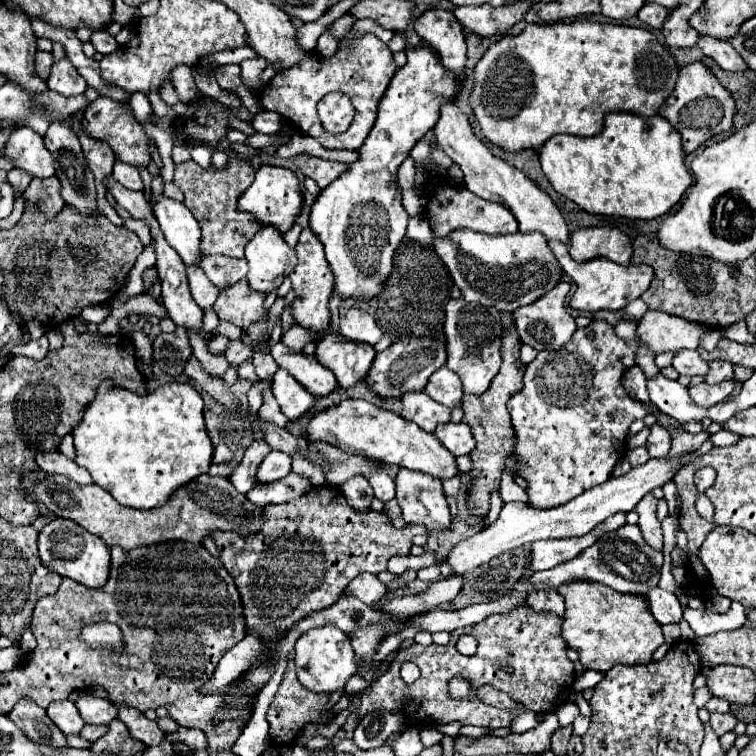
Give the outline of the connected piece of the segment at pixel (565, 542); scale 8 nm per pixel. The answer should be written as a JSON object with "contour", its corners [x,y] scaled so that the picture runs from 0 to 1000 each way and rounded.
{"contour":[[[812,679],[810,684],[804,684],[802,689],[788,694],[788,700],[783,700],[783,705],[778,705],[772,710],[735,713],[735,716],[706,716],[704,718],[701,758],[722,755],[722,753],[730,753],[746,742],[759,739],[775,724],[786,721],[802,702],[812,702],[812,700],[823,697],[825,692],[828,692],[828,679]]]}

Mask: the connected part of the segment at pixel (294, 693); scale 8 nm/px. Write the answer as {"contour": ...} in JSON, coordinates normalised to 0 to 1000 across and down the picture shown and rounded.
{"contour":[[[381,872],[370,911],[368,911],[362,927],[354,935],[354,948],[352,951],[357,956],[357,967],[354,967],[357,978],[368,978],[368,985],[386,985],[392,980],[392,970],[397,970],[405,956],[418,954],[418,951],[423,951],[429,946],[429,935],[431,935],[434,925],[437,922],[418,919],[418,917],[405,917],[405,911],[397,906],[397,901],[394,901],[394,896],[389,890],[386,872]]]}

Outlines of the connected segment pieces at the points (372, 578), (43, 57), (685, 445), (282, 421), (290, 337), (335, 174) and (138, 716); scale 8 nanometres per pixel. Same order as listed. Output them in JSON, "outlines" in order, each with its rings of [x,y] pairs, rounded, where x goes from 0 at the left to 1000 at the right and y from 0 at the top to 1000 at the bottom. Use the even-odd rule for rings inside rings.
{"outlines":[[[[479,758],[476,763],[471,763],[460,771],[460,776],[455,779],[455,787],[471,790],[484,800],[497,803],[505,795],[505,790],[511,790],[511,776],[508,776],[508,771],[500,769],[497,761]]],[[[48,67],[48,97],[56,102],[56,104],[63,104],[66,99],[66,91],[69,91],[69,70],[61,70],[61,67]]],[[[897,567],[897,573],[889,575],[892,586],[889,586],[889,594],[886,594],[886,602],[897,602],[899,597],[907,597],[907,594],[926,594],[926,589],[934,583],[937,573],[923,573],[923,575],[913,575],[907,573],[905,567]]],[[[360,517],[349,522],[349,533],[347,533],[347,538],[344,538],[341,546],[344,546],[352,557],[360,557],[360,560],[365,560],[365,562],[370,562],[370,565],[378,565],[378,560],[381,560],[381,554],[376,552],[376,546],[370,546],[370,536],[365,536],[365,530],[362,530],[362,525],[360,525]]],[[[389,427],[389,430],[386,430],[384,435],[378,435],[376,443],[373,443],[373,454],[376,454],[378,459],[384,459],[386,464],[392,464],[392,467],[397,467],[407,454],[418,454],[421,448],[426,448],[426,440],[415,440],[415,438],[405,435],[405,433],[394,430],[394,427]]],[[[405,202],[392,205],[392,208],[389,208],[389,218],[392,218],[392,224],[394,224],[399,231],[415,237],[423,250],[434,247],[442,237],[447,237],[447,234],[460,224],[458,216],[431,213],[431,210],[421,210],[421,208],[405,205]]],[[[159,933],[156,935],[156,951],[169,959],[169,967],[175,970],[175,975],[180,980],[188,980],[196,988],[209,985],[214,980],[214,975],[217,975],[217,967],[206,959],[206,954],[193,951],[185,940],[180,940],[175,935]]]]}

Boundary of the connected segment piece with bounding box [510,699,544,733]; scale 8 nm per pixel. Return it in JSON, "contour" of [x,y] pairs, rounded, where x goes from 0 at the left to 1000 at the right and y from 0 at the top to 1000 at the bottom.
{"contour":[[[677,925],[677,940],[683,943],[677,948],[677,956],[675,956],[675,967],[677,970],[696,970],[696,967],[706,964],[720,951],[717,943],[706,943],[701,938],[693,938],[693,933],[683,930],[680,925]]]}

